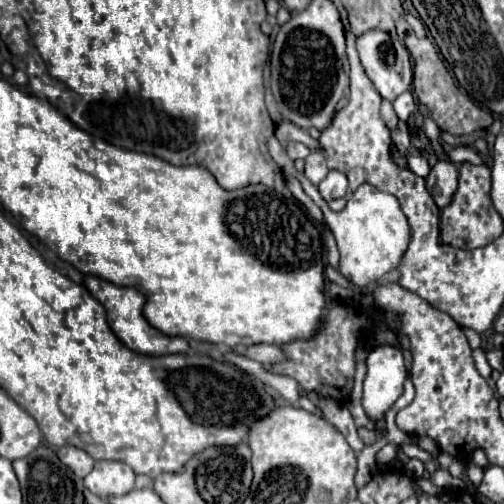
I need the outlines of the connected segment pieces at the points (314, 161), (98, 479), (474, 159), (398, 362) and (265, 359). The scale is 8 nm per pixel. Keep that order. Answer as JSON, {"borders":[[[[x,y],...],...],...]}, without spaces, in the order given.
{"borders":[[[[312,151],[308,157],[306,157],[306,171],[304,175],[314,183],[318,185],[326,175],[328,175],[328,167],[324,163],[324,155],[320,151]]],[[[96,461],[94,469],[84,477],[84,485],[106,499],[108,495],[124,495],[134,487],[136,473],[122,461]]],[[[460,146],[453,149],[451,152],[448,153],[448,158],[457,164],[461,164],[464,162],[469,162],[474,165],[480,165],[483,163],[481,156],[475,150],[471,150],[473,148]]],[[[392,345],[376,347],[368,355],[366,365],[368,373],[364,379],[362,407],[372,421],[380,421],[404,393],[406,365],[402,353]]],[[[258,343],[258,345],[252,345],[252,347],[246,349],[244,355],[246,355],[248,359],[254,359],[254,361],[264,363],[264,365],[284,361],[284,355],[282,355],[280,347],[278,347],[278,345],[270,345],[270,343]]]]}

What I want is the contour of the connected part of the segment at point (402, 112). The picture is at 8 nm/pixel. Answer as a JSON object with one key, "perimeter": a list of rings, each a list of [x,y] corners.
{"perimeter":[[[406,91],[406,93],[402,93],[402,95],[398,95],[394,101],[392,101],[392,105],[394,105],[394,111],[396,111],[396,115],[402,119],[402,121],[408,121],[408,117],[416,111],[416,99],[414,99],[414,95],[410,93],[410,91]]]}

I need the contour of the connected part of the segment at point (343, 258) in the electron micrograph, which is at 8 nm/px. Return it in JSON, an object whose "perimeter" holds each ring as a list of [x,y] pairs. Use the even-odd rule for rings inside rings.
{"perimeter":[[[300,177],[300,183],[304,191],[320,205],[324,219],[328,227],[332,229],[338,249],[340,249],[340,263],[338,271],[354,285],[358,287],[368,287],[372,283],[378,283],[388,271],[396,269],[400,263],[402,253],[408,247],[410,239],[410,227],[406,221],[406,215],[400,209],[400,203],[394,195],[378,191],[376,187],[364,183],[352,193],[352,199],[346,203],[346,207],[340,213],[334,213],[328,203],[322,201],[318,189],[306,179]]]}

